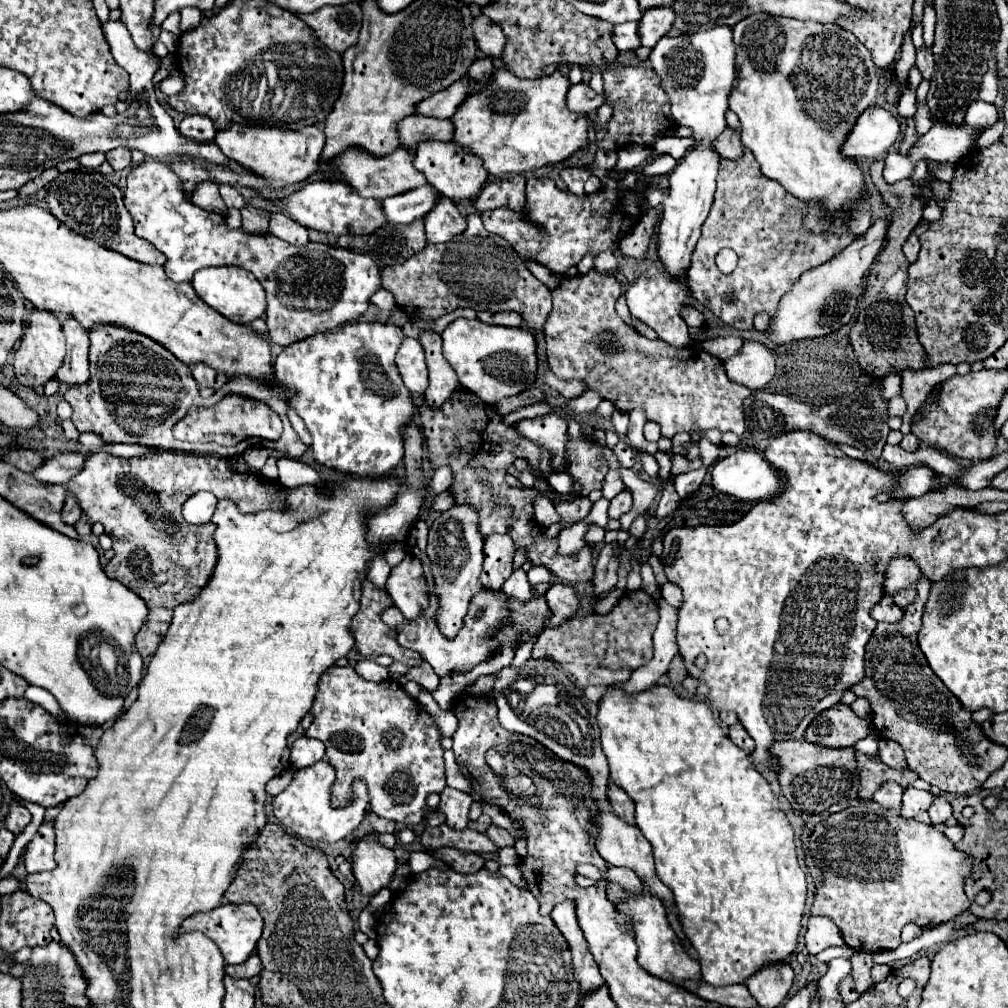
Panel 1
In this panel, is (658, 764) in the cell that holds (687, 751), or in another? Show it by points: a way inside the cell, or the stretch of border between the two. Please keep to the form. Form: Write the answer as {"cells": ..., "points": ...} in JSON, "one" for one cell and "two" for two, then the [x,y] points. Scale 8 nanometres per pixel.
{"cells":"one","points":[[663,757]]}

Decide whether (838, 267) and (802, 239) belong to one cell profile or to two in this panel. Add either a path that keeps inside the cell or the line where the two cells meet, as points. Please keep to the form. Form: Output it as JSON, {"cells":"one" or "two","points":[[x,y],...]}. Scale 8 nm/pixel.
{"cells":"two","points":[[772,317],[777,313],[781,298],[791,290],[793,284],[805,272],[832,260],[836,254],[840,254],[853,242],[855,236]]}

